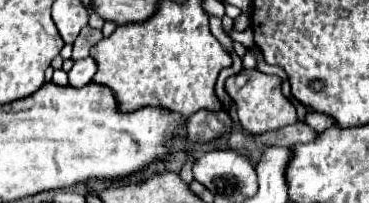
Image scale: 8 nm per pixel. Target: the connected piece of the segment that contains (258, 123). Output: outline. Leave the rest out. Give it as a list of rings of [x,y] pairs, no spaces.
[[[241,70],[239,74],[227,78],[225,90],[237,104],[239,122],[243,130],[247,130],[249,134],[265,134],[269,130],[277,130],[277,128],[297,122],[295,106],[283,96],[279,76],[267,76],[259,70]]]

